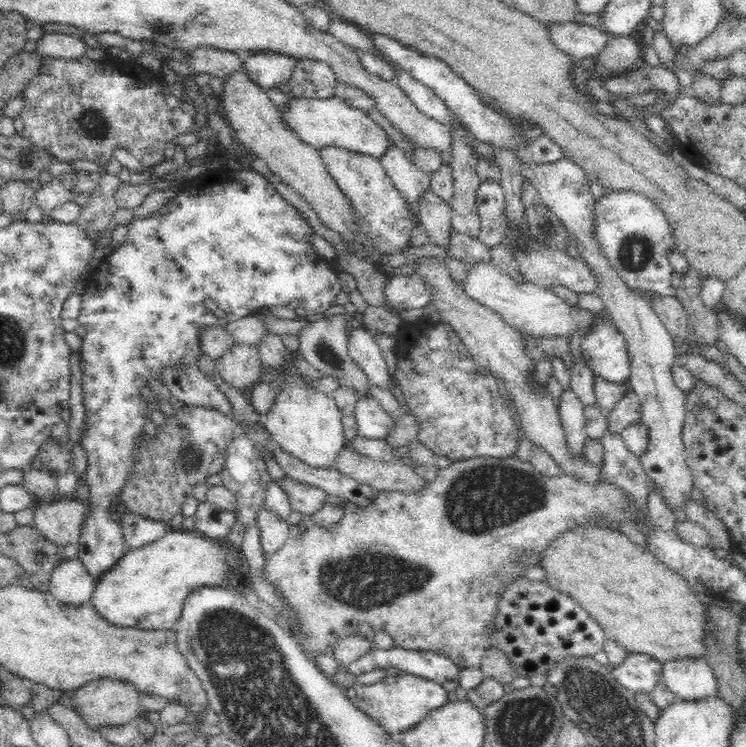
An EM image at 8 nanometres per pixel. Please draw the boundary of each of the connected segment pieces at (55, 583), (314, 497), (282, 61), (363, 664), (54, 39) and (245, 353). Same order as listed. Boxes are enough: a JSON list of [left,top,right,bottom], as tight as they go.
[[47,558,96,607],[280,477,326,517],[242,49,295,89],[346,647,461,692],[33,32,86,59],[214,344,261,392]]

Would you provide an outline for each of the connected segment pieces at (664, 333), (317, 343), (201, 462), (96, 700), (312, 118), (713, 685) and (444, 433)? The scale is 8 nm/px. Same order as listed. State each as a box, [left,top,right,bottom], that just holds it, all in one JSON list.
[[516,156,693,510],[297,315,372,401],[116,401,236,523],[69,680,140,731],[282,97,396,160],[662,660,718,703],[394,316,520,462]]

